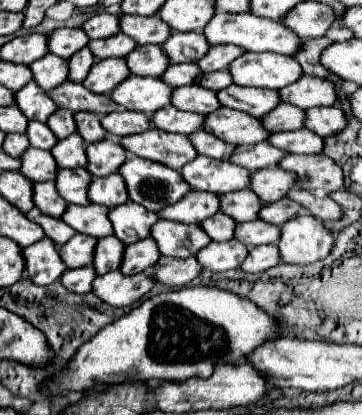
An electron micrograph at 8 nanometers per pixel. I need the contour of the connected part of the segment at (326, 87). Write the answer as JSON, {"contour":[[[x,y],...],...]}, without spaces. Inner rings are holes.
{"contour":[[[302,76],[298,82],[282,88],[280,98],[304,110],[314,106],[334,106],[338,102],[334,82],[316,76]]]}

